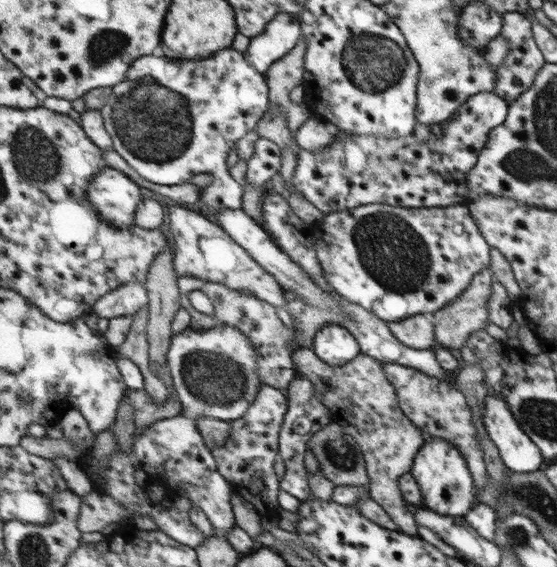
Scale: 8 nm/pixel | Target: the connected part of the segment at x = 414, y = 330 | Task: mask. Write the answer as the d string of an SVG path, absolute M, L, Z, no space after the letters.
M414 314L389 326L398 341L408 348L428 350L436 346L437 334L431 315Z

